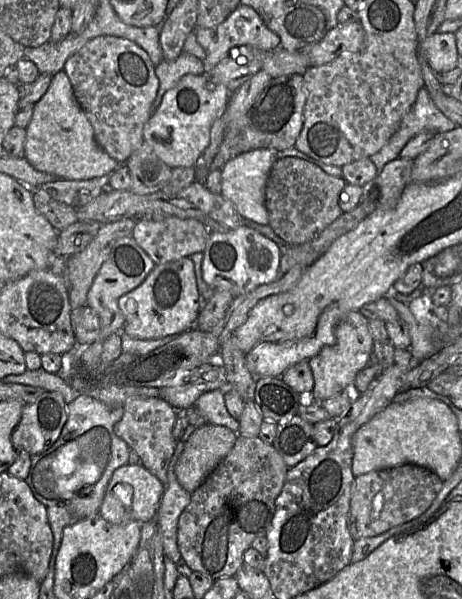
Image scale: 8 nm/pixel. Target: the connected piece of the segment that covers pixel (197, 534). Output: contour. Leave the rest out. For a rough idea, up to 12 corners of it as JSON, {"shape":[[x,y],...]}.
{"shape":[[234,447],[179,517],[182,558],[235,576],[267,535],[289,467]]}

